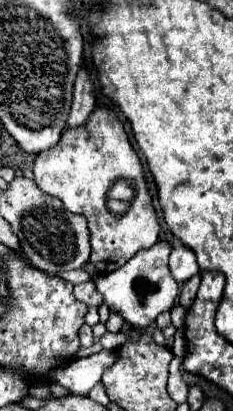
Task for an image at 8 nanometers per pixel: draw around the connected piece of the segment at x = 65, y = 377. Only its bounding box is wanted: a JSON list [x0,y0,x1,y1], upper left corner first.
[47,351,113,395]

